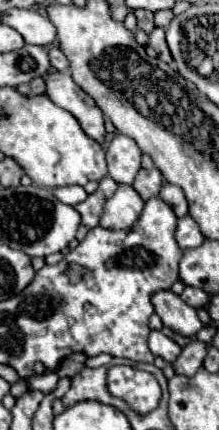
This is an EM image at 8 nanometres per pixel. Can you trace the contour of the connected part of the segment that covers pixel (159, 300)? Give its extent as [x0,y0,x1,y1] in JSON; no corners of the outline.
[153,291,203,337]

